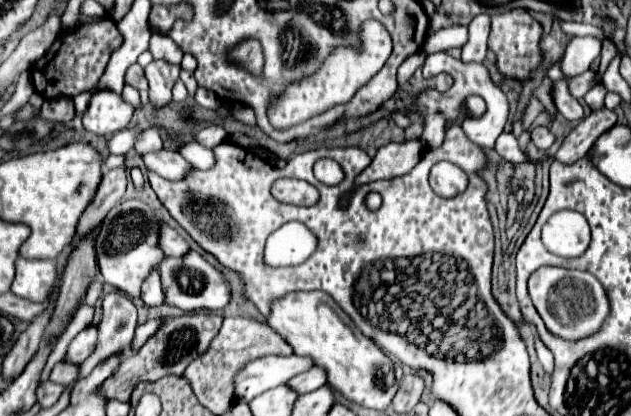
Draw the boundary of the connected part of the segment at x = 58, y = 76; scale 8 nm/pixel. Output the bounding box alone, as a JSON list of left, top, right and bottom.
[34,19,122,99]

